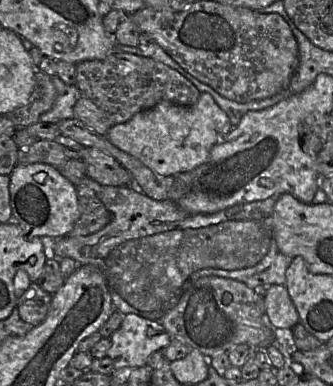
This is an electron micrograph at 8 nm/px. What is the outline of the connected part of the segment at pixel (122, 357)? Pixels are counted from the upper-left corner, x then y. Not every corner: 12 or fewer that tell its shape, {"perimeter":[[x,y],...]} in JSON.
{"perimeter":[[126,314],[110,340],[115,368],[147,364],[171,335],[159,320]]}

